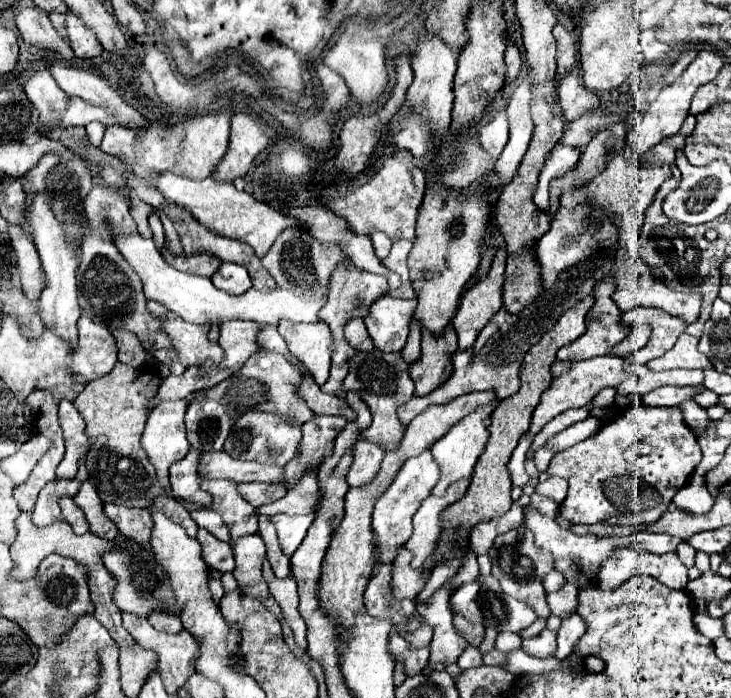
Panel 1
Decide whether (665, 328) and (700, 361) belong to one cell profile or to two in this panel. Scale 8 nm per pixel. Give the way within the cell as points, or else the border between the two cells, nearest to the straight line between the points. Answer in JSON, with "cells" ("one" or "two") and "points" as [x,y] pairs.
{"cells":"two","points":[[652,359],[661,357],[664,353],[666,353],[666,351],[669,351],[676,344],[678,337],[683,332],[685,332]]}

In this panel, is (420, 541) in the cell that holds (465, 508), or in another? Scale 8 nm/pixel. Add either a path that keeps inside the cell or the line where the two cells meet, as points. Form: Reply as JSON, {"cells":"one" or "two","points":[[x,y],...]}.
{"cells":"two","points":[[425,566],[425,562],[430,557],[433,557],[438,550],[439,538],[442,536],[443,531],[441,514],[450,505],[464,498],[471,482]]}

